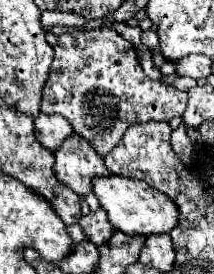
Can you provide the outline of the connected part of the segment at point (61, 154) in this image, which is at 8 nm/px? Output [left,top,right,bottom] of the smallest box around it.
[54,135,110,197]

